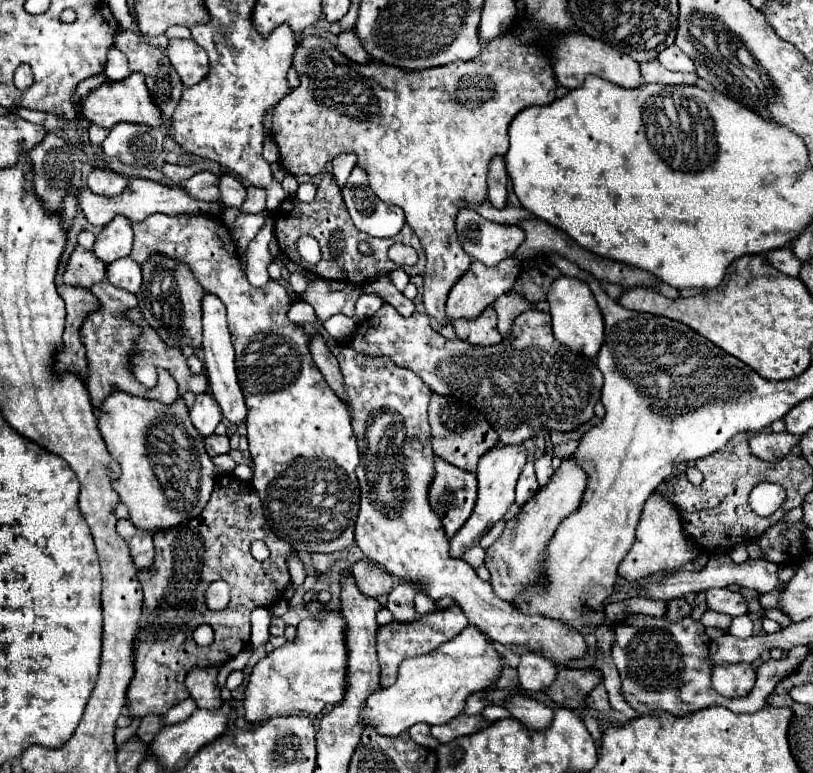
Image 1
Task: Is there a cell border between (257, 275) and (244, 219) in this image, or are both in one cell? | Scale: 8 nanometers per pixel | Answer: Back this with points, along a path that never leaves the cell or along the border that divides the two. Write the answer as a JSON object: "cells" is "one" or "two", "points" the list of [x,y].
{"cells":"two","points":[[242,259],[249,247],[249,242],[255,238],[257,232],[265,225],[268,215],[271,214]]}

